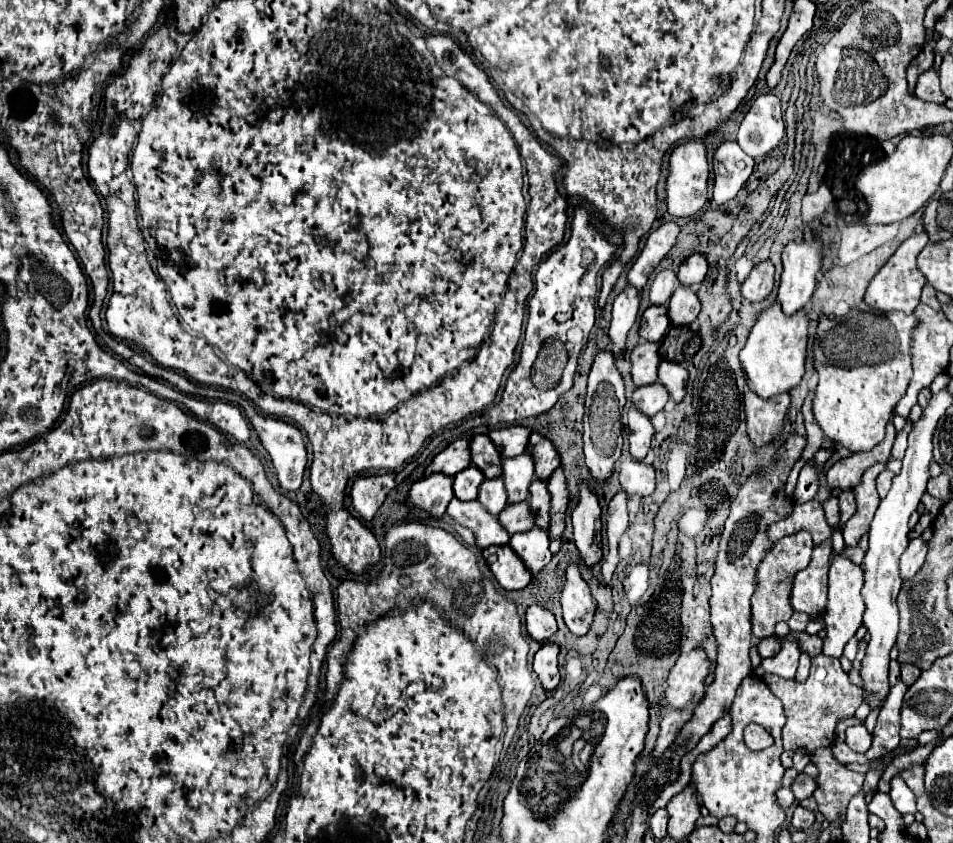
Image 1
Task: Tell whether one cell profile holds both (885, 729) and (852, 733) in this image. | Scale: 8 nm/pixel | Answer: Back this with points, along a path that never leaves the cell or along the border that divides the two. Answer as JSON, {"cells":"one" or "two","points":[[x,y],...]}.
{"cells":"two","points":[[864,754],[872,746],[873,733]]}

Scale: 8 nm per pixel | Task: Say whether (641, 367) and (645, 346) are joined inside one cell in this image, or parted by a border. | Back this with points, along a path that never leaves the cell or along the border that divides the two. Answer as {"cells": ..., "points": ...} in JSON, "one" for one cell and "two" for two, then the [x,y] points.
{"cells":"one","points":[[645,361]]}

